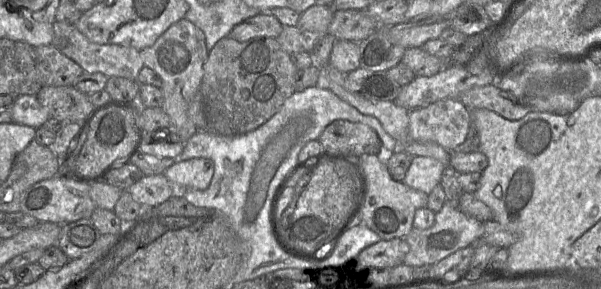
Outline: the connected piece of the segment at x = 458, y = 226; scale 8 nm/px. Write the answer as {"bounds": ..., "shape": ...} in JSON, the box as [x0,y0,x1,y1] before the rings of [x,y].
{"bounds":[403,201,484,267],"shape":[[[446,201],[442,209],[436,213],[434,224],[425,230],[413,228],[405,237],[409,251],[403,263],[411,267],[434,265],[452,253],[474,246],[484,234],[484,223],[466,215],[457,207],[457,203]]]}

